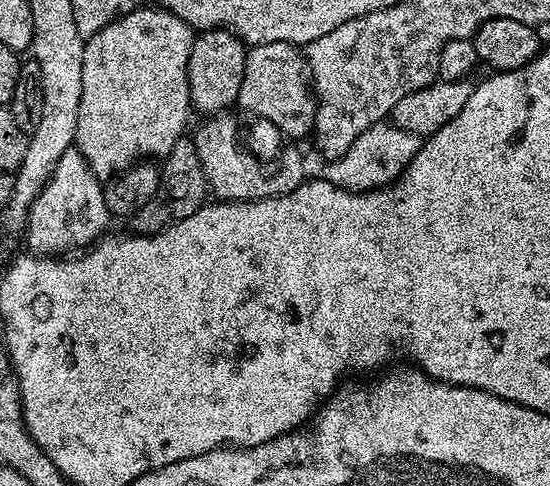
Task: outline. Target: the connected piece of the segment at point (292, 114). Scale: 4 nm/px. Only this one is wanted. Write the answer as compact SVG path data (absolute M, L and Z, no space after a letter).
M256 43L245 57L245 77L241 77L238 110L256 115L256 120L271 124L276 132L299 141L312 134L315 124L315 96L305 74L305 55L294 43Z

